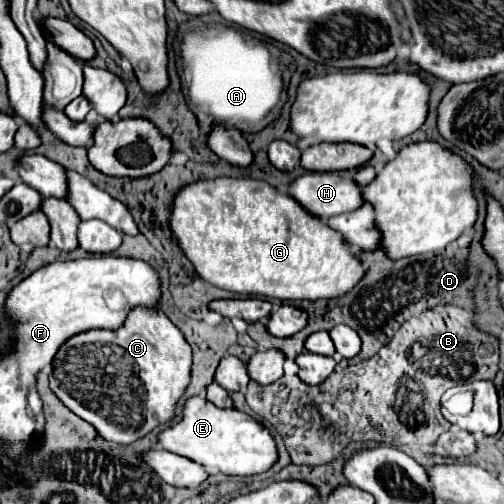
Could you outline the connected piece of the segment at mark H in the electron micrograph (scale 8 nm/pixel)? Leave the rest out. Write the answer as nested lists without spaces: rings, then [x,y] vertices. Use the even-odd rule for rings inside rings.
[[[305,172],[289,184],[289,196],[319,220],[363,204],[361,188],[337,172]]]

